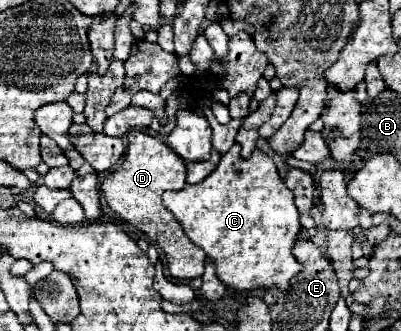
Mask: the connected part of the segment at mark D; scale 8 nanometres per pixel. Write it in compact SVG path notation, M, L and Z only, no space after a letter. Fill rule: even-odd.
M132 129L128 135L128 147L118 167L104 179L102 193L108 205L128 223L144 231L164 251L170 275L176 279L202 277L206 253L194 245L180 229L176 217L164 207L162 193L166 189L182 189L186 185L186 163L176 155L162 139L148 135L146 131Z

